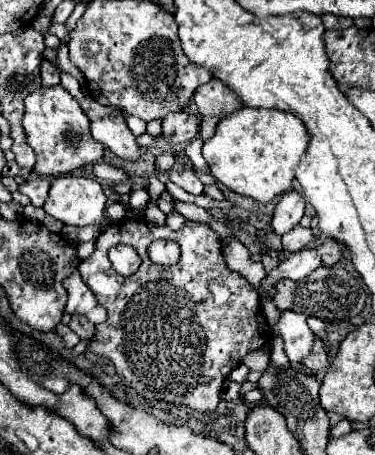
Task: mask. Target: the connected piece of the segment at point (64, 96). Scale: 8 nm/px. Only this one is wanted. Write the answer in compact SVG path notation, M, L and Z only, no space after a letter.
M62 86L38 88L24 100L24 118L22 118L26 142L36 152L34 172L42 178L62 176L72 170L78 170L86 164L100 162L104 156L104 146L90 136L88 116L82 112L76 98L66 92Z

